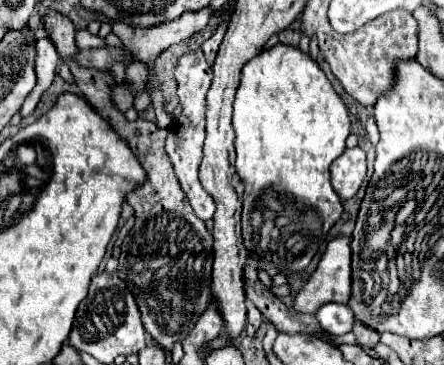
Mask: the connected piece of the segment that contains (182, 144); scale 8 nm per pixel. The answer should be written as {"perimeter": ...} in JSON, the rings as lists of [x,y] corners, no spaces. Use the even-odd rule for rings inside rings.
{"perimeter":[[[192,49],[188,53],[184,53],[174,67],[174,79],[178,83],[178,97],[182,103],[182,113],[178,115],[176,123],[170,125],[168,129],[168,137],[166,137],[166,153],[174,165],[176,177],[180,181],[182,191],[186,193],[194,213],[200,219],[210,219],[214,215],[214,199],[210,193],[204,191],[204,187],[200,185],[198,179],[198,169],[200,169],[200,161],[202,161],[202,145],[204,145],[204,117],[206,117],[206,93],[208,87],[212,83],[212,67],[206,63],[202,49]]]}

